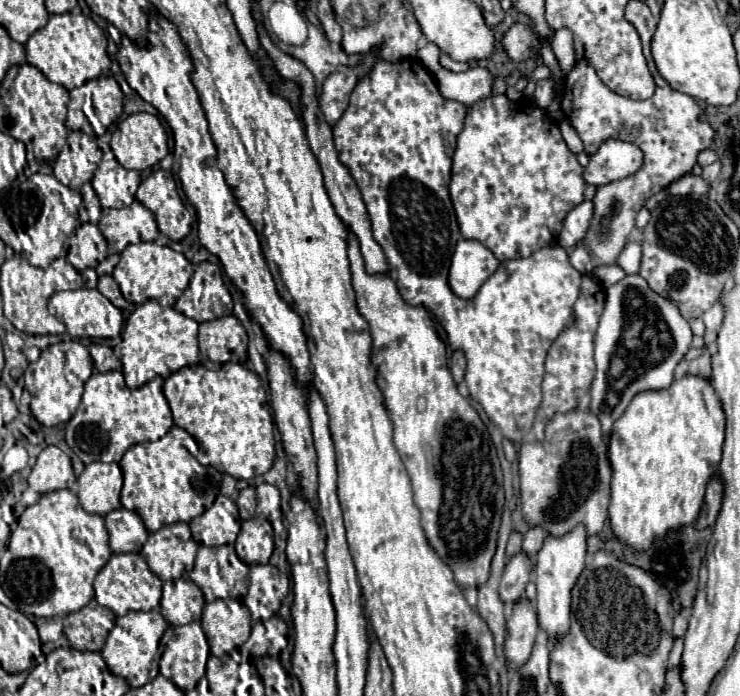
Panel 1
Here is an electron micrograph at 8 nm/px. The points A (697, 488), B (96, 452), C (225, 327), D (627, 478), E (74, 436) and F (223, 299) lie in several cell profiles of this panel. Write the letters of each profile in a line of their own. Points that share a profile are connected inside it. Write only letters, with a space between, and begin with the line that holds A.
A D
B E
C
F

